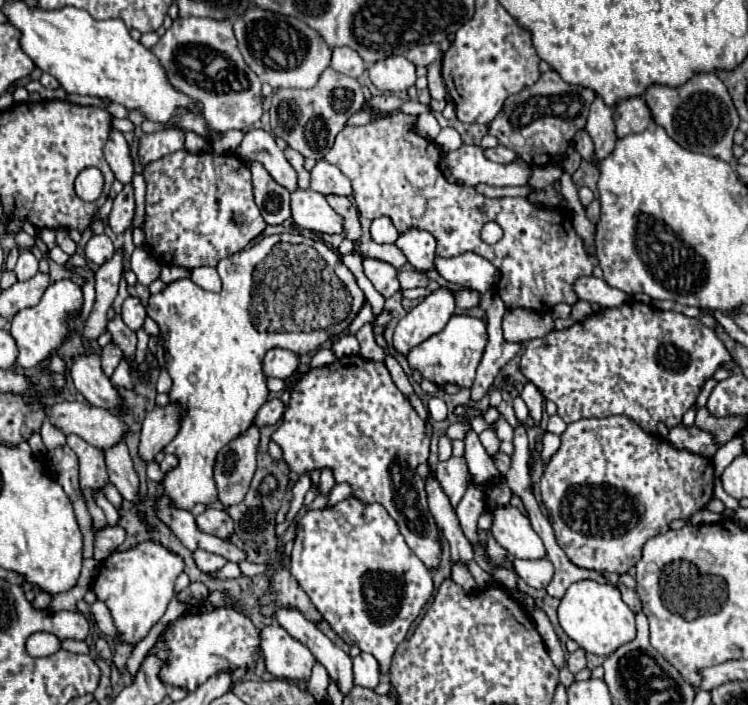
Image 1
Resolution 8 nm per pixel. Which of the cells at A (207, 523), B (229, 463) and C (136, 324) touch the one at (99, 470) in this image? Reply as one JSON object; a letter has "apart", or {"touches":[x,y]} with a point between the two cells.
{"A":"apart","B":"apart","C":"apart"}

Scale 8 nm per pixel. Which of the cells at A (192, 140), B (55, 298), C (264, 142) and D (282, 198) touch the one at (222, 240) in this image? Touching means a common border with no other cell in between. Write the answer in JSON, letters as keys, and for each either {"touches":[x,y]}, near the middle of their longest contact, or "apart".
{"A":{"touches":[195,153]},"B":"apart","C":{"touches":[240,158]},"D":{"touches":[253,196]}}

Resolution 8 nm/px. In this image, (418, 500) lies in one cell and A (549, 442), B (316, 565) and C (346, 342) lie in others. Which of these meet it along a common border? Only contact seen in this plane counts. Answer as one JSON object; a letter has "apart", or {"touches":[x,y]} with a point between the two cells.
{"A":"apart","B":{"touches":[398,529]},"C":{"touches":[347,354]}}

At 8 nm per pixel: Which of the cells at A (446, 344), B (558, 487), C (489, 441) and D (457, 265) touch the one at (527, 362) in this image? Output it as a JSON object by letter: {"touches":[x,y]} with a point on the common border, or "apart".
{"A":"apart","B":{"touches":[618,414]},"C":"apart","D":"apart"}

